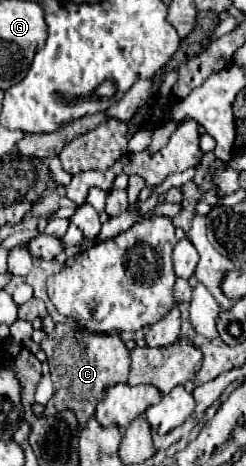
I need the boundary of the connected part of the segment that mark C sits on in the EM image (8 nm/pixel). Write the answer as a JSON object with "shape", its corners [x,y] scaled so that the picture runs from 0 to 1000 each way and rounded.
{"shape":[[[191,676],[171,685],[171,706],[207,715],[175,727],[167,749],[191,762],[224,848],[191,869],[191,886],[240,886],[289,878],[313,891],[321,921],[346,916],[362,895],[386,886],[386,873],[435,830],[476,822],[516,822],[524,805],[524,749],[484,719],[394,719],[346,706],[305,706],[289,697],[224,697]]]}

